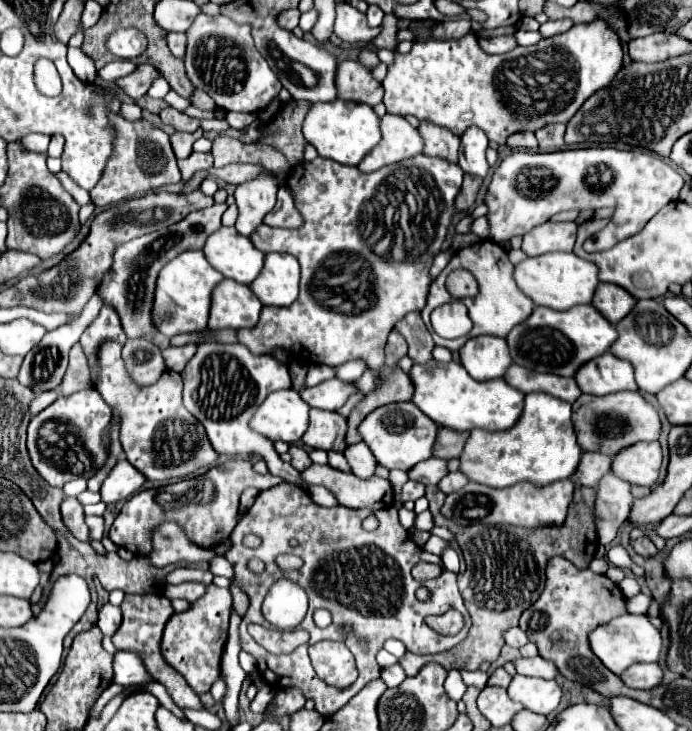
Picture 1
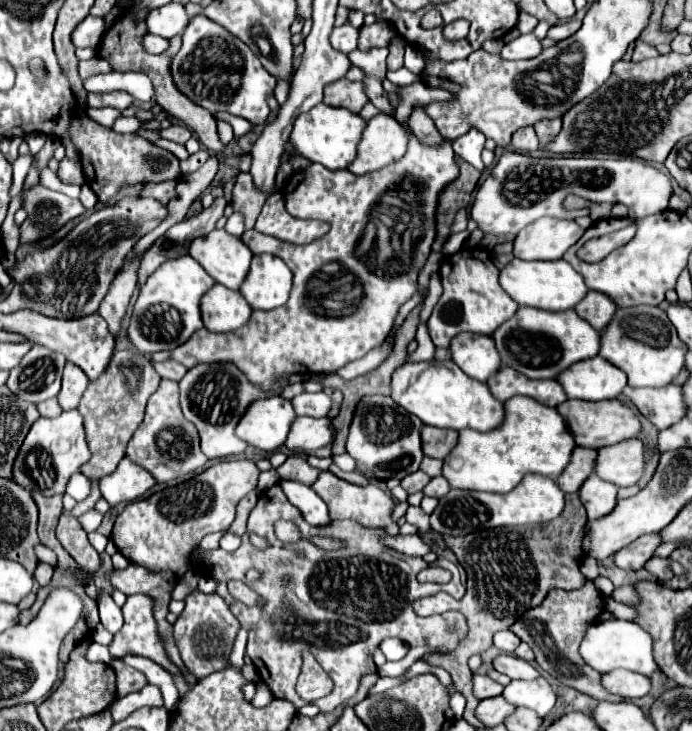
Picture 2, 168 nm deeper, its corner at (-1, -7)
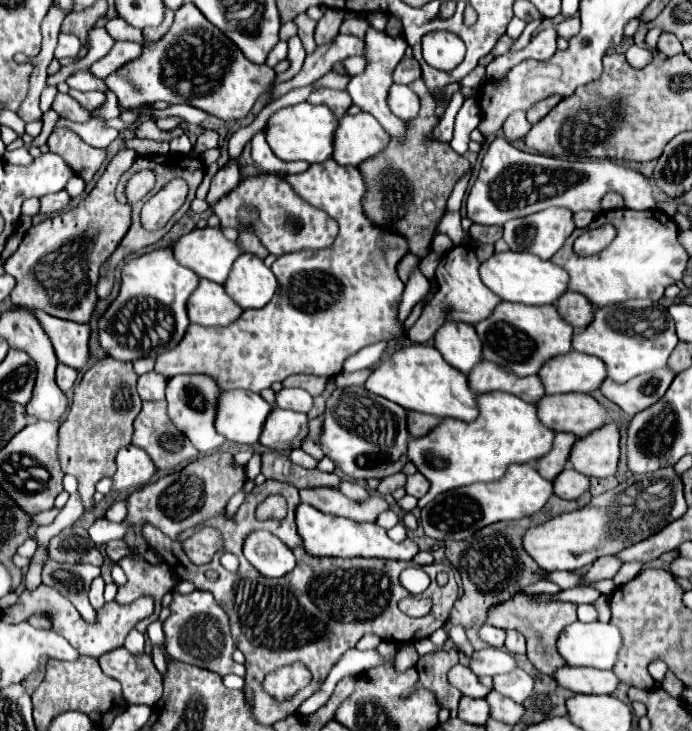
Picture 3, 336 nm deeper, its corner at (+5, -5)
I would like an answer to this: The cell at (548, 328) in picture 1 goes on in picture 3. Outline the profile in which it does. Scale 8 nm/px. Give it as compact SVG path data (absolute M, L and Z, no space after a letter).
M500 302L494 314L476 326L482 340L482 356L502 368L512 370L516 376L538 374L538 370L554 356L572 350L574 328L560 318L556 306L526 306L518 302Z

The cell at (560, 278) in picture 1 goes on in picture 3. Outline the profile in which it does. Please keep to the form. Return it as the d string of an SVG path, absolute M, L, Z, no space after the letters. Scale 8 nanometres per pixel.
M500 252L480 266L482 282L502 300L522 304L554 304L568 290L568 272L550 260L540 260L528 252Z

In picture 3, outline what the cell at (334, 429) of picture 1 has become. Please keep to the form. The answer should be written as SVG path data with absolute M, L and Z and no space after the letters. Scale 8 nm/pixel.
M274 408L272 414L266 420L264 432L260 436L260 444L272 448L272 450L286 450L286 444L296 446L292 442L304 440L308 436L308 416L292 410Z

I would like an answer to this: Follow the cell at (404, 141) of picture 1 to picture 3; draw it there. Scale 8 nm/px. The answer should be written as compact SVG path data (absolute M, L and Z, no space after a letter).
M344 114L334 134L332 158L342 166L360 166L360 162L380 154L388 146L388 142L390 134L372 114Z

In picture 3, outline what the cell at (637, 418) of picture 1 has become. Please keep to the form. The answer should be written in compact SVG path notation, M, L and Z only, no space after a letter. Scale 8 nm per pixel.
M554 394L544 396L538 404L538 418L554 432L570 432L576 438L608 424L608 410L590 394Z

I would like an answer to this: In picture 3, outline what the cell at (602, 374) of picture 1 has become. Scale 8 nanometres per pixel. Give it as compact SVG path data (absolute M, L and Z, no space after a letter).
M572 350L560 358L552 358L552 362L546 362L538 376L542 378L546 394L590 394L600 388L608 378L608 372L600 358Z

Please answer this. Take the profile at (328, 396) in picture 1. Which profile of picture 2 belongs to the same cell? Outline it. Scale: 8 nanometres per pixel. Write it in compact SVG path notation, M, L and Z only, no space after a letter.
M316 392L316 394L298 394L292 400L294 412L298 416L312 416L312 418L322 418L328 414L330 410L330 398L324 392Z

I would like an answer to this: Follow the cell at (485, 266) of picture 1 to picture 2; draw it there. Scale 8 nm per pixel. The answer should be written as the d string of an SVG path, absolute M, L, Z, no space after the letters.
M464 246L460 252L448 256L440 266L440 278L444 292L430 316L430 338L440 348L448 348L458 332L490 336L498 324L510 320L518 310L518 304L498 284L498 268L492 264L490 252L484 248Z

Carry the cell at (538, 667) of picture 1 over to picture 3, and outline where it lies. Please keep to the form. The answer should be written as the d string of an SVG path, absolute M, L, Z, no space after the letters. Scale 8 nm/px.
M484 648L484 650L474 652L472 658L470 658L470 670L474 674L496 676L496 674L512 672L516 668L520 668L520 666L514 660L514 656L500 650L500 648Z

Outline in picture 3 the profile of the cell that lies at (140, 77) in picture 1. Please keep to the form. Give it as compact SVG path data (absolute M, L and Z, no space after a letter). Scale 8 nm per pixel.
M70 90L68 92L74 100L78 100L86 110L98 110L106 104L106 94L104 92L78 92L78 90Z

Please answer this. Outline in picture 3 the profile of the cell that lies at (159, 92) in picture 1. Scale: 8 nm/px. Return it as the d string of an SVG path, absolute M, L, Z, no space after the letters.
M90 68L84 70L76 70L72 76L68 76L66 84L70 88L76 88L80 92L90 92L90 90L100 90L100 92L108 92L108 84L104 82L104 78L98 78L90 72Z

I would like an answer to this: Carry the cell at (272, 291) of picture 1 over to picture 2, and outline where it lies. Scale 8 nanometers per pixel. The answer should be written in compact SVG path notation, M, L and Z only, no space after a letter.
M256 254L240 286L252 310L272 310L284 306L292 288L290 268L272 254Z

